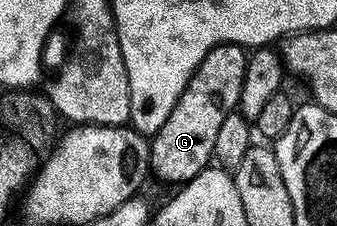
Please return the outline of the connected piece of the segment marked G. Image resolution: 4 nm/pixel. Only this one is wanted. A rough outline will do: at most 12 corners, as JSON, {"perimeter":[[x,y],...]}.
{"perimeter":[[249,58],[202,61],[151,140],[150,171],[183,185],[213,166]]}

